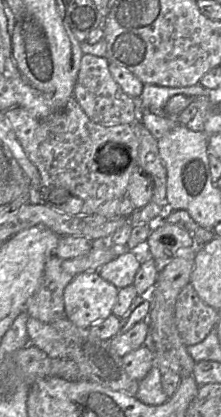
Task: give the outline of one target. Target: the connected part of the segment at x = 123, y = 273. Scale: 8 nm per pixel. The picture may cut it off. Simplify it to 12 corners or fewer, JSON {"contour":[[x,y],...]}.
{"contour":[[125,251],[98,269],[118,289],[133,285],[145,251]]}

